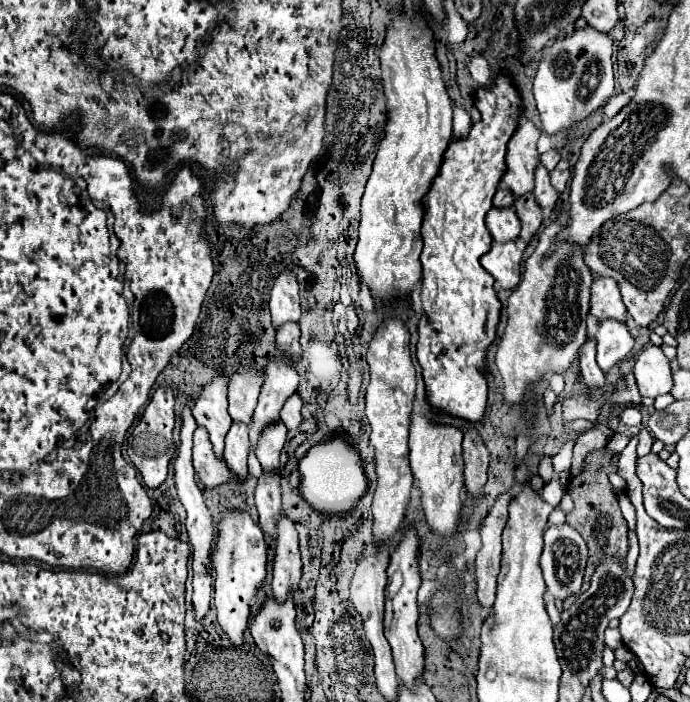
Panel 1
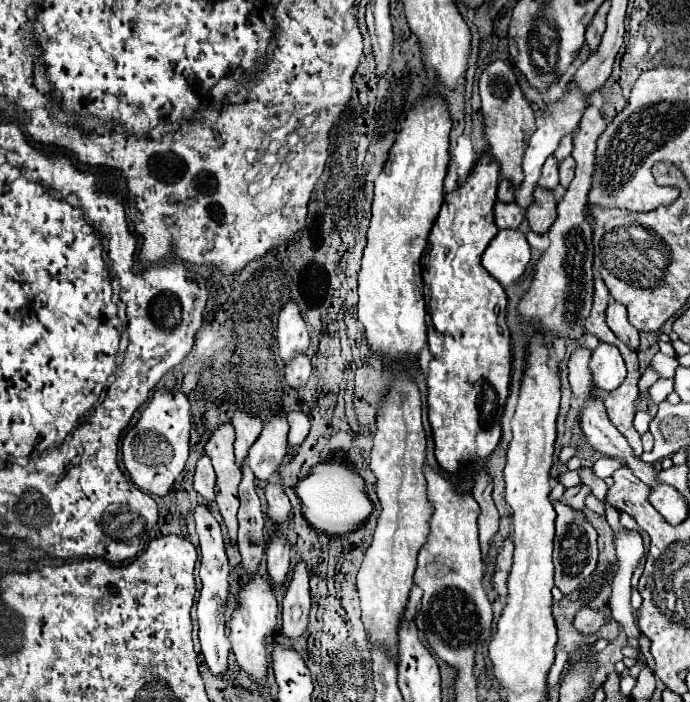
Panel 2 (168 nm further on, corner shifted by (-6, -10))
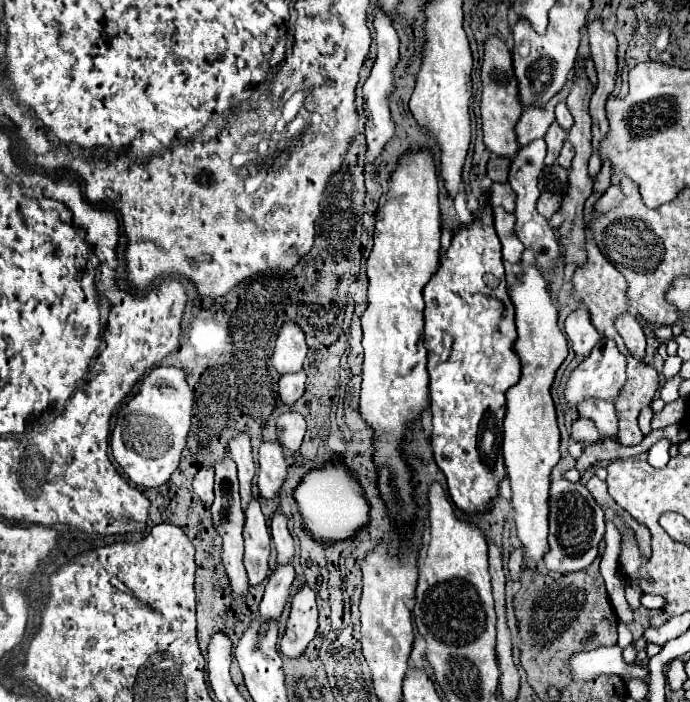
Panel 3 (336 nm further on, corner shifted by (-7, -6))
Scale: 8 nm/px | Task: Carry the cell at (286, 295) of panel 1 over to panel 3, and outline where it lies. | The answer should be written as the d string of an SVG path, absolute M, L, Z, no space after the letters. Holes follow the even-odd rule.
M286 321L276 339L272 365L280 375L296 373L302 369L306 353L308 353L308 345L304 339L304 331L296 321Z

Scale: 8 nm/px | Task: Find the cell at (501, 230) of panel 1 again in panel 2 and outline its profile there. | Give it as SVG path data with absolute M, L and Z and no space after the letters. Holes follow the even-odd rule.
M497 201L493 207L495 225L499 229L519 229L523 223L523 213L517 203L501 203Z

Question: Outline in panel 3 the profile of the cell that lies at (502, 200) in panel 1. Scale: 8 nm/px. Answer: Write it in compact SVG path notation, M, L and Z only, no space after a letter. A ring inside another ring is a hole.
M494 157L488 161L488 177L496 183L506 183L508 181L508 173L510 173L510 159L500 159Z

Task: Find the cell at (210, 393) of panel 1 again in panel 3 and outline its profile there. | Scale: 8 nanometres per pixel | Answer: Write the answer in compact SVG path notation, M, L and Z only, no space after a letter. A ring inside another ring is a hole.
M228 447L224 451L224 457L214 463L214 469L216 469L216 485L214 485L216 499L212 503L212 519L216 523L216 529L218 529L220 537L222 537L222 563L226 567L226 575L230 579L232 593L234 593L234 597L238 601L242 601L244 599L244 593L248 589L248 577L246 577L246 571L244 571L244 565L242 565L242 551L244 551L244 545L242 545L244 513L242 513L242 507L240 507L240 495L238 495L236 463L232 461L232 455L230 455Z

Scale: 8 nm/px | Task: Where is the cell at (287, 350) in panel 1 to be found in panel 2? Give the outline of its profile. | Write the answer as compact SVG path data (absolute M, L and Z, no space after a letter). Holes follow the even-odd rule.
M297 355L291 363L285 365L285 379L293 389L305 387L309 373L311 373L311 361L305 355Z

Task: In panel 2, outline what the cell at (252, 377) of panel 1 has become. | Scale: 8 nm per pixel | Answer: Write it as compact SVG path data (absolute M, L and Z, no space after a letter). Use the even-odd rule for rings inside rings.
M239 411L233 415L231 423L235 427L235 461L237 467L241 467L241 463L247 459L249 447L255 443L255 439L263 429L263 421L259 417L251 417Z

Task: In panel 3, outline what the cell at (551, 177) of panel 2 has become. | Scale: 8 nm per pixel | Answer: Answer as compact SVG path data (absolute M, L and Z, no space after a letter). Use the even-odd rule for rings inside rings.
M552 123L552 127L548 129L546 133L546 145L548 145L548 153L546 153L546 165L550 167L552 163L556 163L558 155L560 155L560 149L562 149L562 143L566 139L566 131L558 125L558 123Z

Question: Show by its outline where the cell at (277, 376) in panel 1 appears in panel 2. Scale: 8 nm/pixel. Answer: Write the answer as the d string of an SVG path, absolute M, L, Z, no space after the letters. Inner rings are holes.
M277 415L263 427L261 435L251 445L247 463L257 479L269 481L277 473L287 453L287 431L289 427L285 415Z

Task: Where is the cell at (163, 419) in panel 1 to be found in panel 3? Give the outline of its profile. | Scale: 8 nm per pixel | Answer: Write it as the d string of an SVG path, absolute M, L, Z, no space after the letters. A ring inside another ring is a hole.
M154 367L142 379L138 395L134 399L130 399L126 405L120 407L116 427L112 429L112 435L110 435L112 455L132 483L142 485L146 489L152 489L152 487L156 489L156 487L168 483L170 475L178 469L180 455L186 447L186 437L188 437L188 431L190 431L190 419L192 419L192 407L194 407L194 393L188 387L182 369Z

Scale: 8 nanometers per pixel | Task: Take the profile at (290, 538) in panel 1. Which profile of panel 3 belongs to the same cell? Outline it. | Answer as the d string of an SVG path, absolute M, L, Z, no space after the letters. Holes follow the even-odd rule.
M304 585L290 601L290 615L286 623L286 631L280 639L280 651L286 657L298 657L314 639L318 629L318 609L316 609L316 593Z

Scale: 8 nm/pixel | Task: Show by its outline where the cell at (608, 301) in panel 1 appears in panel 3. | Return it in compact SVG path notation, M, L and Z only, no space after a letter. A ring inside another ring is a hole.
M626 311L616 319L616 329L620 333L620 337L624 339L628 351L632 351L632 355L636 355L638 359L644 357L644 349L646 349L646 335L642 331L642 325L638 323L636 315Z

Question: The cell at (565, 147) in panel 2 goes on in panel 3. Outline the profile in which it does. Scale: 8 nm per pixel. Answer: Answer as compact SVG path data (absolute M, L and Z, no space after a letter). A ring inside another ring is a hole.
M560 103L560 105L556 107L556 123L558 123L564 131L568 131L568 129L574 125L574 119L572 119L566 103Z

